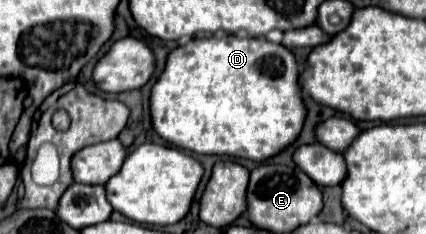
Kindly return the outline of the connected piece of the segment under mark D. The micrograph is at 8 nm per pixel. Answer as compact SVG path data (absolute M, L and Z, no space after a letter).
M226 35L226 37L202 37L202 39L192 39L186 45L180 45L176 49L172 49L166 57L166 67L160 73L160 77L154 81L152 89L150 89L150 117L152 117L152 127L154 131L168 143L198 153L198 155L228 155L228 157L238 157L238 159L252 159L256 163L276 155L280 149L288 147L300 133L304 117L306 117L306 109L300 97L300 87L296 83L296 75L298 75L298 65L294 55L284 47L284 45L274 45L270 41L266 41L264 37L236 37L236 35Z

